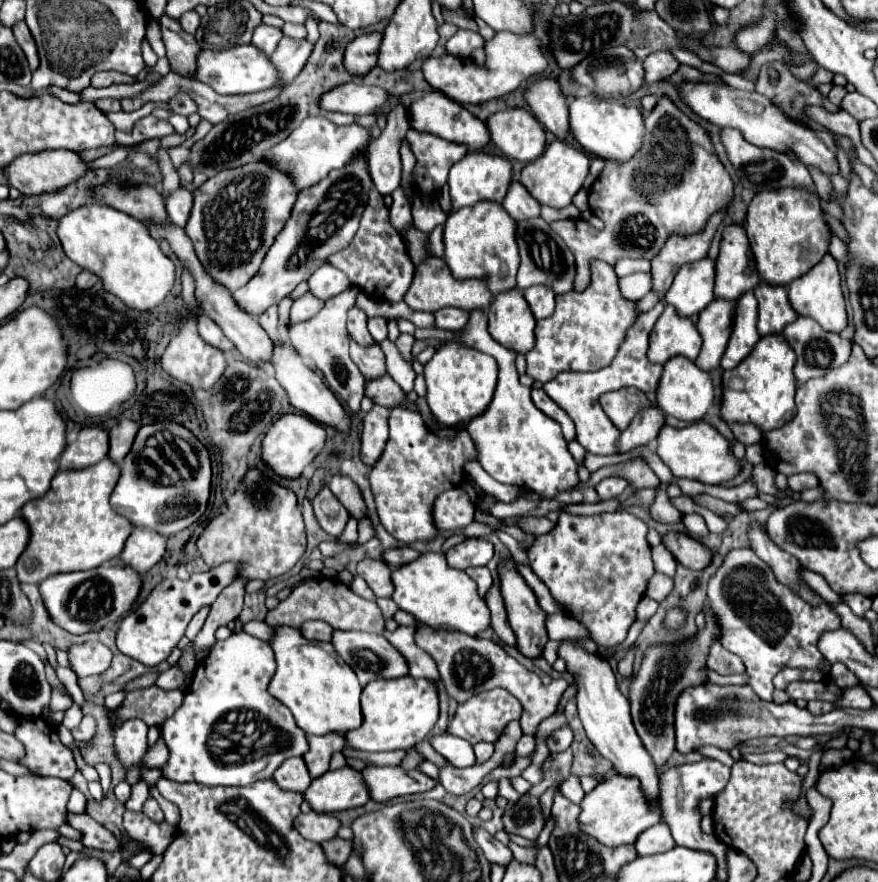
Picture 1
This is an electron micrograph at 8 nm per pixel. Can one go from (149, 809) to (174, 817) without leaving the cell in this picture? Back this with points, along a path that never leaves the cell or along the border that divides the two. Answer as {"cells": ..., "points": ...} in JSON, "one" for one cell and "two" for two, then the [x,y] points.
{"cells":"two","points":[[151,796],[154,797],[156,801],[158,801],[158,805],[160,805],[162,811],[164,812],[164,823]]}

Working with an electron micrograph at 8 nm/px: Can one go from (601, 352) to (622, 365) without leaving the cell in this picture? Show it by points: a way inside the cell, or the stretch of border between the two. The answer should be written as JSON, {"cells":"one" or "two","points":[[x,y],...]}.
{"cells":"two","points":[[544,384],[563,372],[596,372],[610,365],[616,358],[620,345],[626,340],[628,331],[631,330],[632,325],[639,319],[641,312]]}

